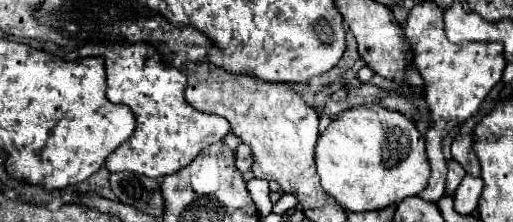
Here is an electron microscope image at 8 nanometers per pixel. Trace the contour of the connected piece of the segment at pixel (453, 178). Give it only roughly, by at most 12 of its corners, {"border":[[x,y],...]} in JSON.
{"border":[[455,160],[447,162],[447,194],[461,184],[465,170]]}

